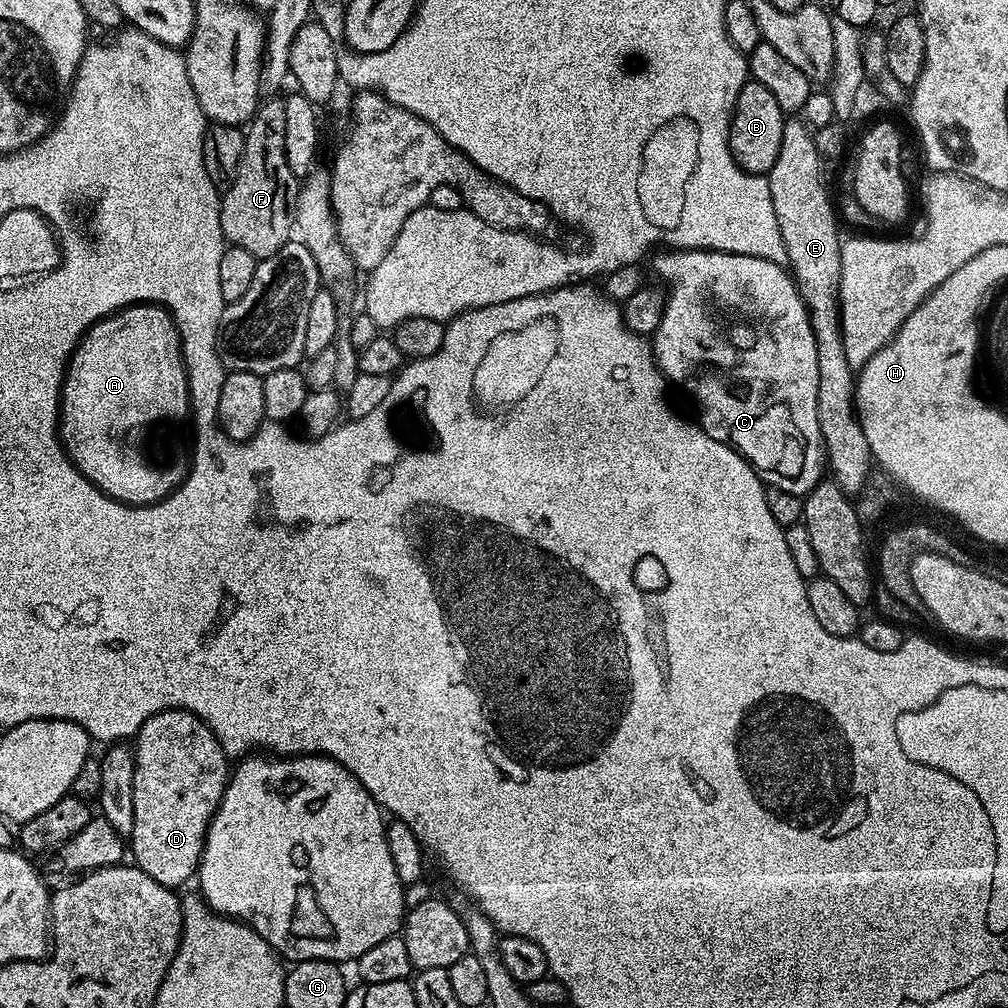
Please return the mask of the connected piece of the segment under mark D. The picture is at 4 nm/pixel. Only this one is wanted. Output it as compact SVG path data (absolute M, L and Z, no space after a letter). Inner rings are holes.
M171 708L146 718L134 737L134 751L134 830L130 837L130 856L135 867L150 874L154 882L180 890L191 876L193 879L197 875L204 836L228 784L230 760L207 722L184 708Z

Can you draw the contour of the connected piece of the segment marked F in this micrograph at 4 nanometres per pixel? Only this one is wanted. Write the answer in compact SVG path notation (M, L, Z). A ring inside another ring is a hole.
M268 98L257 107L244 132L244 153L238 166L238 174L232 185L223 189L220 198L220 221L225 241L233 248L250 250L258 258L272 256L280 247L288 243L294 232L294 213L298 178L286 162L286 110L283 99Z

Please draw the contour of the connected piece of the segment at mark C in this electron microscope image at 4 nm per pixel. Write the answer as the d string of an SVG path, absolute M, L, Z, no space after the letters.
M664 250L660 257L653 262L652 268L661 276L664 280L669 280L672 283L672 289L667 289L666 299L664 302L664 313L662 318L658 322L655 332L652 333L650 337L650 343L652 345L652 355L656 358L656 365L660 367L660 371L664 373L665 381L677 384L680 388L685 388L690 395L696 399L696 408L700 411L700 417L698 417L698 423L700 428L706 434L710 434L710 438L714 438L718 442L723 444L729 444L730 447L735 448L749 464L755 468L757 474L760 475L760 479L764 481L765 485L769 488L777 488L778 490L786 490L790 494L794 494L798 497L807 496L809 490L811 490L814 485L820 483L822 477L826 472L826 449L824 446L824 439L820 433L820 427L818 426L818 346L816 345L816 339L814 338L814 330L812 329L812 324L808 321L808 308L804 305L804 299L800 297L800 292L796 288L795 279L784 264L775 264L770 262L766 258L758 258L757 256L739 256L733 252L714 252L711 250Z

